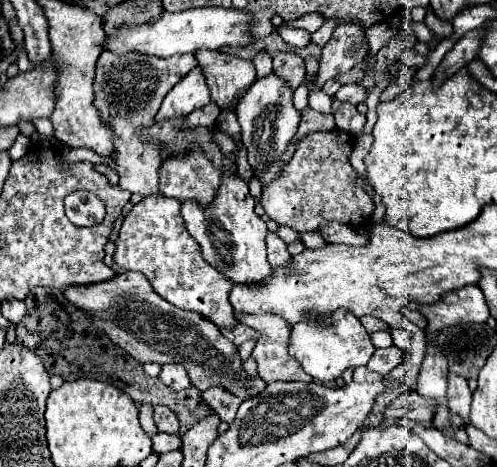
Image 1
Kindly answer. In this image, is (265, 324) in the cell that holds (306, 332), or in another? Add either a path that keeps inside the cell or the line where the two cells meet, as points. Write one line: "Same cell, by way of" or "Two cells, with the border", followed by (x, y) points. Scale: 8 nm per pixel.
Two cells, with the border (291, 325), (292, 329), (290, 336), (289, 353), (301, 364), (301, 367), (303, 367), (303, 369), (314, 379), (314, 382)

